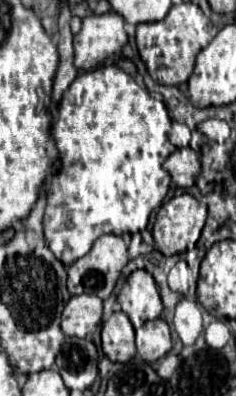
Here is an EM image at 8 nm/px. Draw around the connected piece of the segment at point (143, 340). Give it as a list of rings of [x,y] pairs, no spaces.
[[[163,318],[145,322],[137,330],[137,352],[145,362],[155,362],[171,350],[169,326]]]

